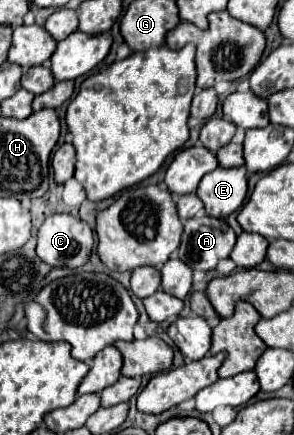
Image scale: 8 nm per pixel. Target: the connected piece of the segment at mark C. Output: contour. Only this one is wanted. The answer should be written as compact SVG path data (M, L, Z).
M52 214L38 230L36 254L50 266L80 268L88 262L94 246L92 228L80 218Z

